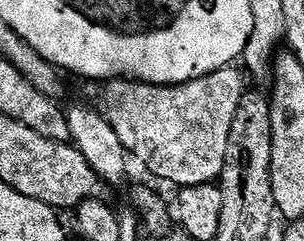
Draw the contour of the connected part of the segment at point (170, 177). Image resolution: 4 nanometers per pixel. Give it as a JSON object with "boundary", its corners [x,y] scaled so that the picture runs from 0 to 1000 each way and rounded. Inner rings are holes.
{"boundary":[[[724,286],[599,353],[487,353],[408,328],[342,340],[345,490],[391,560],[414,639],[497,730],[559,751],[569,776],[711,755],[747,660],[760,494],[773,494],[786,411],[813,378],[783,286]]]}

